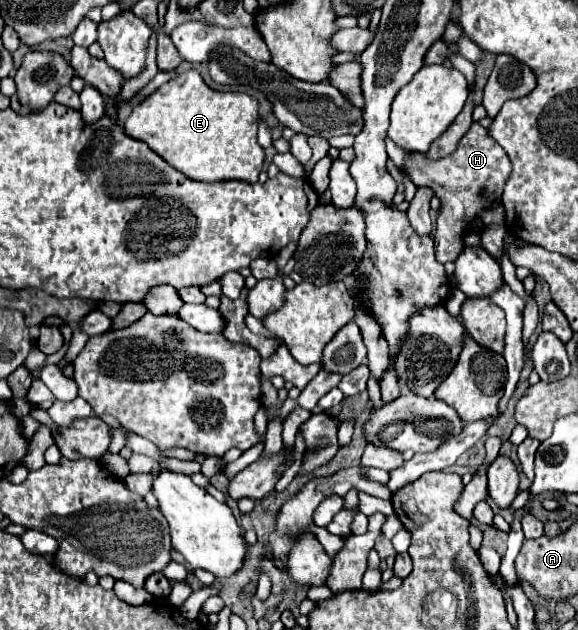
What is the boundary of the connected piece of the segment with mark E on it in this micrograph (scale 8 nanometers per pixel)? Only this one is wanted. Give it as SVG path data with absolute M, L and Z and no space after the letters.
M189 70L185 74L175 76L161 88L157 88L149 98L133 106L131 116L125 120L125 134L137 138L153 152L157 152L171 166L181 170L193 180L201 182L225 182L225 180L241 180L241 182L257 182L257 176L265 162L265 152L257 144L257 100L249 94L239 92L215 92L211 90L199 76L197 70Z

